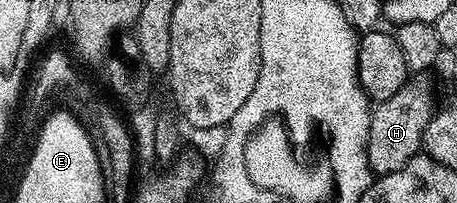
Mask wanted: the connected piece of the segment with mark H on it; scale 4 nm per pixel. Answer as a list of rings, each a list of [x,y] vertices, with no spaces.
[[[409,79],[395,95],[376,102],[369,115],[369,142],[367,143],[368,168],[374,174],[384,175],[399,171],[414,156],[422,152],[423,131],[433,118],[433,85],[425,79]]]

